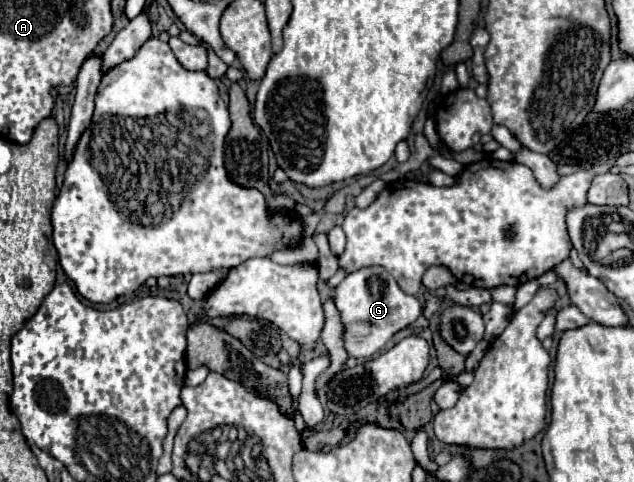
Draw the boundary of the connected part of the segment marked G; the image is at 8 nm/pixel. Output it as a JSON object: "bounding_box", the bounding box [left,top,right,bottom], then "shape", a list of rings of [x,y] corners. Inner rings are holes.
{"bounding_box":[333,266,421,358],"shape":[[[367,266],[347,274],[347,278],[335,288],[333,298],[341,312],[341,320],[345,326],[343,342],[351,358],[369,358],[379,348],[383,348],[395,332],[403,330],[421,316],[419,300],[405,294],[397,286],[395,278],[381,266]]]}

